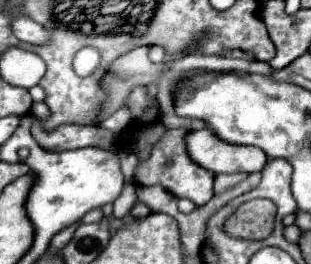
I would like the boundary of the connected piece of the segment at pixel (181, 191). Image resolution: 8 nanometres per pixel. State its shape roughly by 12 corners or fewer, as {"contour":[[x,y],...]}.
{"contour":[[166,128],[136,166],[136,184],[162,186],[196,206],[214,174],[188,160],[188,128]]}

